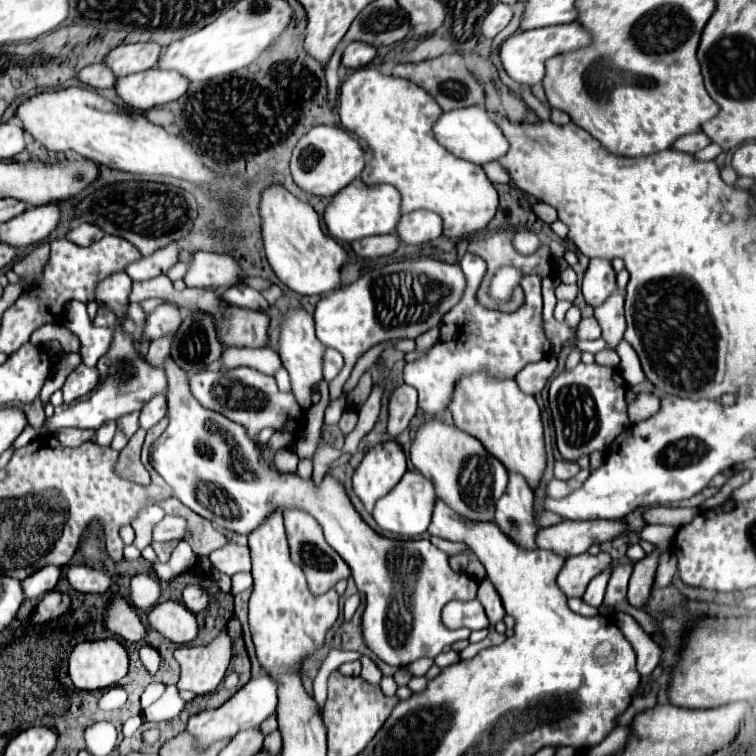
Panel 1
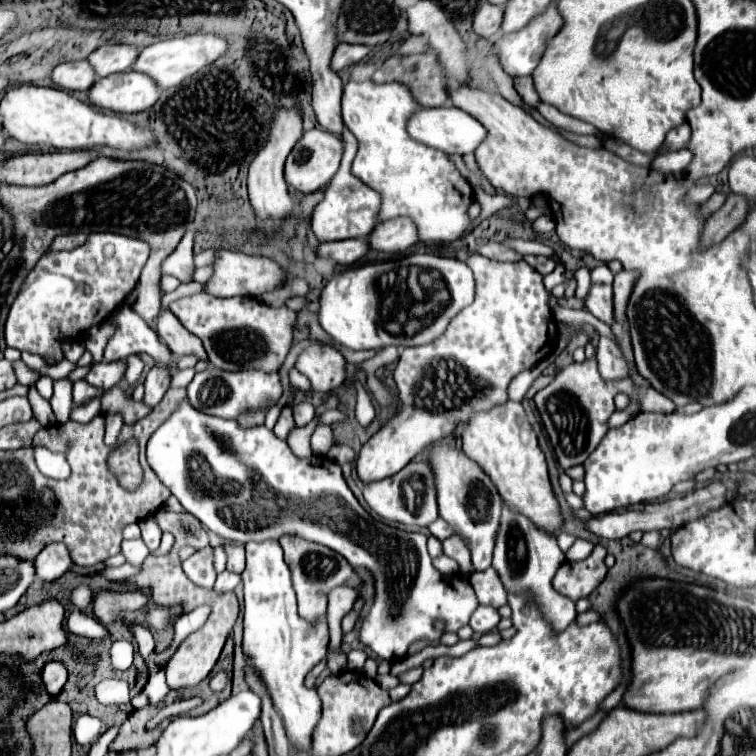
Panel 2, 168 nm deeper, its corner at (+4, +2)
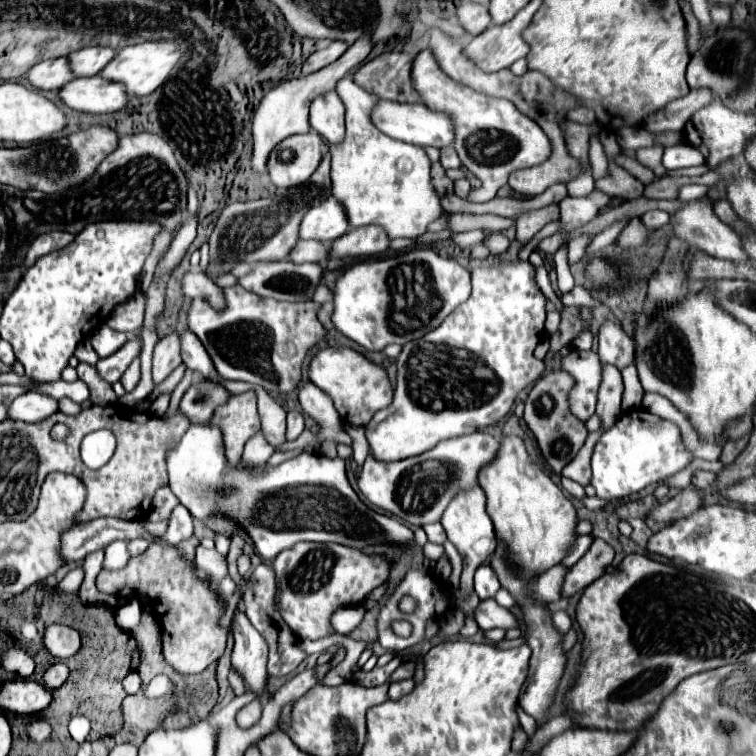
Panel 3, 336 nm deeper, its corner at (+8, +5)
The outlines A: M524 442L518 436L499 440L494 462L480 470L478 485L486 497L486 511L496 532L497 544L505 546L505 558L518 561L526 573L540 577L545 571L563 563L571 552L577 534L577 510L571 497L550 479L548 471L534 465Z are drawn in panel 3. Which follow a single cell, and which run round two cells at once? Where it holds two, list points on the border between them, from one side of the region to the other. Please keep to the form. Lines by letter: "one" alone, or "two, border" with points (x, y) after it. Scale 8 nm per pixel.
A: one

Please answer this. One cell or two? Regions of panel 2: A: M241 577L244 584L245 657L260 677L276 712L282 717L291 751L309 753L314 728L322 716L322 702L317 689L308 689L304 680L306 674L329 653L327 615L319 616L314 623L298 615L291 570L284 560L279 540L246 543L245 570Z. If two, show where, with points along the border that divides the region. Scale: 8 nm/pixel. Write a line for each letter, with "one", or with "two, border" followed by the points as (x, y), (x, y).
A: one

